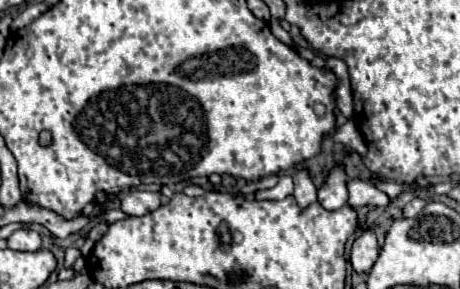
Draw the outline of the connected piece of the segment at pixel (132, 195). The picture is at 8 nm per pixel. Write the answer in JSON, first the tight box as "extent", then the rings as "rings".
{"extent":[122,191,162,215],"rings":[[[130,191],[126,195],[122,195],[122,211],[126,215],[144,215],[150,213],[154,209],[158,209],[162,205],[160,201],[160,193],[156,191]]]}

